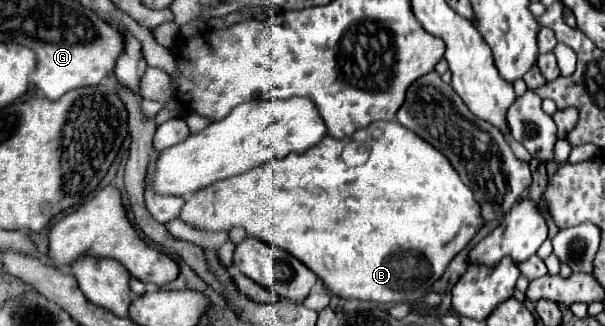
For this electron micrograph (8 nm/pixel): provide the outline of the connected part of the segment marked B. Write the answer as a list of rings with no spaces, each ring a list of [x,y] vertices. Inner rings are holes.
[[[396,121],[370,123],[370,127],[346,139],[324,137],[322,143],[302,155],[288,153],[284,159],[274,159],[242,175],[222,179],[194,193],[194,197],[184,203],[180,217],[208,231],[228,231],[236,225],[244,227],[250,237],[264,239],[272,247],[282,247],[300,259],[334,295],[378,303],[418,301],[424,297],[452,257],[466,249],[484,227],[474,193],[462,183],[446,155]],[[348,141],[364,141],[370,145],[370,159],[364,165],[348,167],[342,161],[342,149]]]

